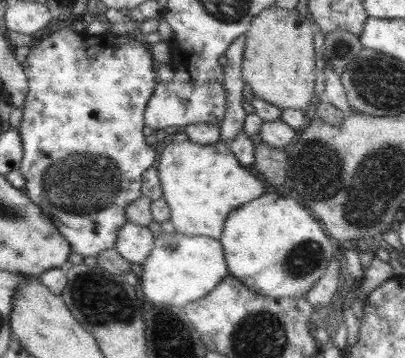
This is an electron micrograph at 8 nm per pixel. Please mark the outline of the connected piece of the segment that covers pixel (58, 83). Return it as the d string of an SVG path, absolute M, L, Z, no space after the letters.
M71 27L55 31L47 39L40 40L35 46L32 45L30 50L29 56L22 63L23 71L28 80L28 95L22 109L23 119L18 127L22 141L22 163L19 170L25 178L24 188L29 199L53 218L61 234L71 244L71 250L83 255L83 257L96 256L103 250L114 247L118 231L127 221L126 207L141 196L142 175L152 167L158 158L155 147L147 144L146 136L143 134L143 127L146 124L144 111L158 83L153 70L153 57L148 45L131 39L127 34L119 37L111 32L105 32L103 36L87 37Z

